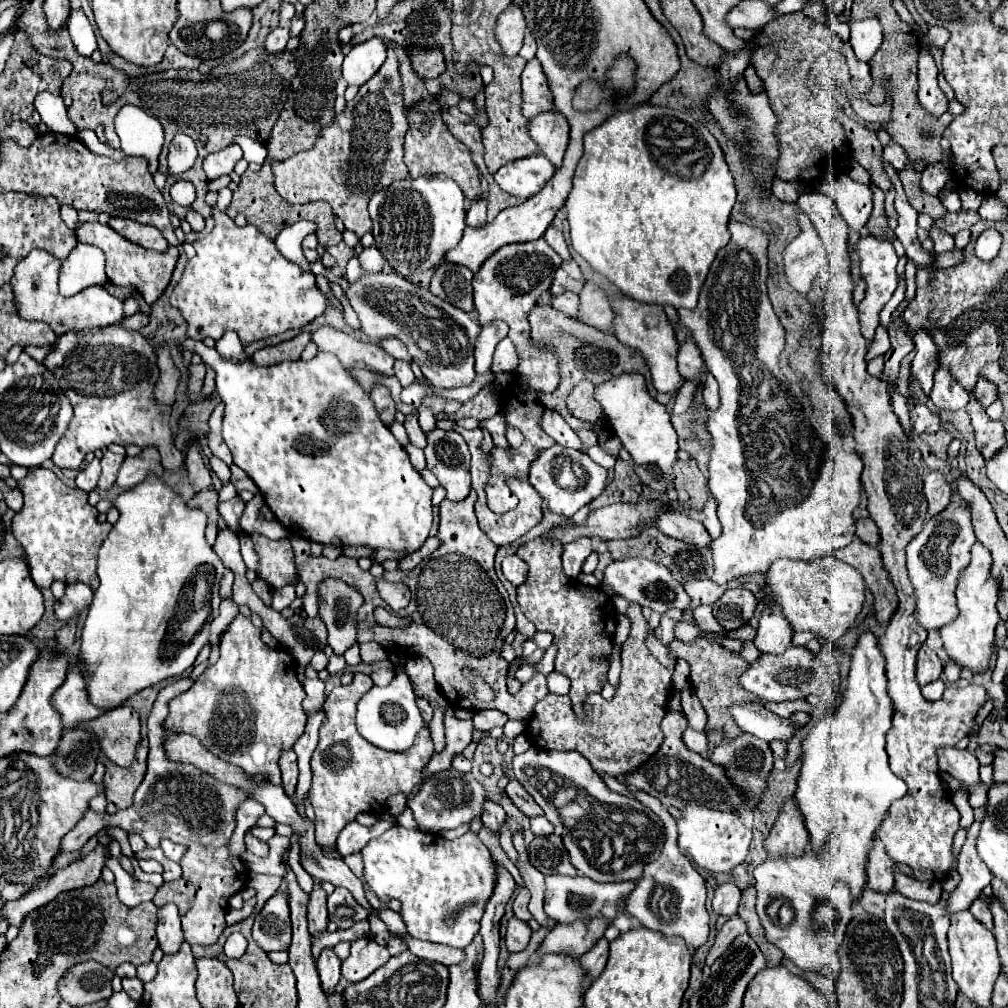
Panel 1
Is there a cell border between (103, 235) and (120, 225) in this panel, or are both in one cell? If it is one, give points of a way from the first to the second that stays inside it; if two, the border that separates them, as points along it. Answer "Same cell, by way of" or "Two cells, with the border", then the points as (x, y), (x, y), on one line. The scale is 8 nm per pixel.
Two cells, with the border (109, 225), (120, 236), (124, 236), (126, 240), (130, 240), (130, 242), (142, 246), (142, 248), (155, 250), (156, 252), (165, 252), (169, 246)

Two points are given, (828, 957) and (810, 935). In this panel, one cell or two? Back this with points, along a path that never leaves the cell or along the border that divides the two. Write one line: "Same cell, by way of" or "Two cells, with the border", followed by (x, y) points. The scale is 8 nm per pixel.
Same cell, by way of (820, 958)

